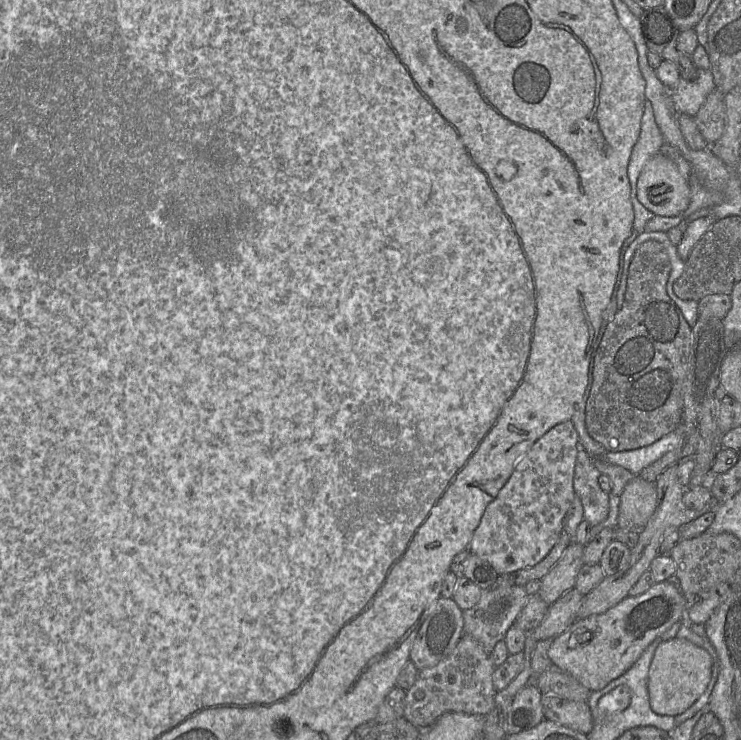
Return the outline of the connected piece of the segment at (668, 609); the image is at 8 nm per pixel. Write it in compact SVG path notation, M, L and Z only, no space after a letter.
M668 580L654 583L646 592L626 597L602 614L575 620L563 633L552 639L547 655L552 665L573 676L591 692L597 691L627 671L646 647L674 623L680 621L685 613L686 602L677 585Z

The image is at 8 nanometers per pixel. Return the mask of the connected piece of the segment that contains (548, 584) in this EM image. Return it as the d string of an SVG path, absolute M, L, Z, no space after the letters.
M572 541L555 566L542 577L537 594L549 606L574 588L578 573L584 565L584 547L585 545Z

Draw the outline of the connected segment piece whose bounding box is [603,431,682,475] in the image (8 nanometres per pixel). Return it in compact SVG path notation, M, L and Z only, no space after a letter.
M673 431L649 446L622 452L607 451L603 456L603 460L638 475L644 468L660 459L667 452L675 449L681 442L682 435Z

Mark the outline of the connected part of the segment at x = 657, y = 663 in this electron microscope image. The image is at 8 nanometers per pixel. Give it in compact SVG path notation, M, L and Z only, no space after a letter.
M677 637L661 642L649 667L647 690L651 709L658 715L677 716L685 712L706 690L712 677L712 657L702 647Z

